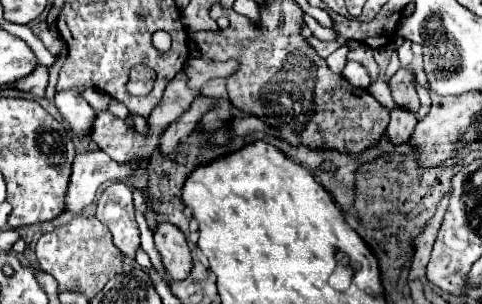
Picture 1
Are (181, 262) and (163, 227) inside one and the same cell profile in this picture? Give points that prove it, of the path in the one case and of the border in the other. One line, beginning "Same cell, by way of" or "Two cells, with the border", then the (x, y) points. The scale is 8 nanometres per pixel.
Same cell, by way of (173, 249), (171, 234)

